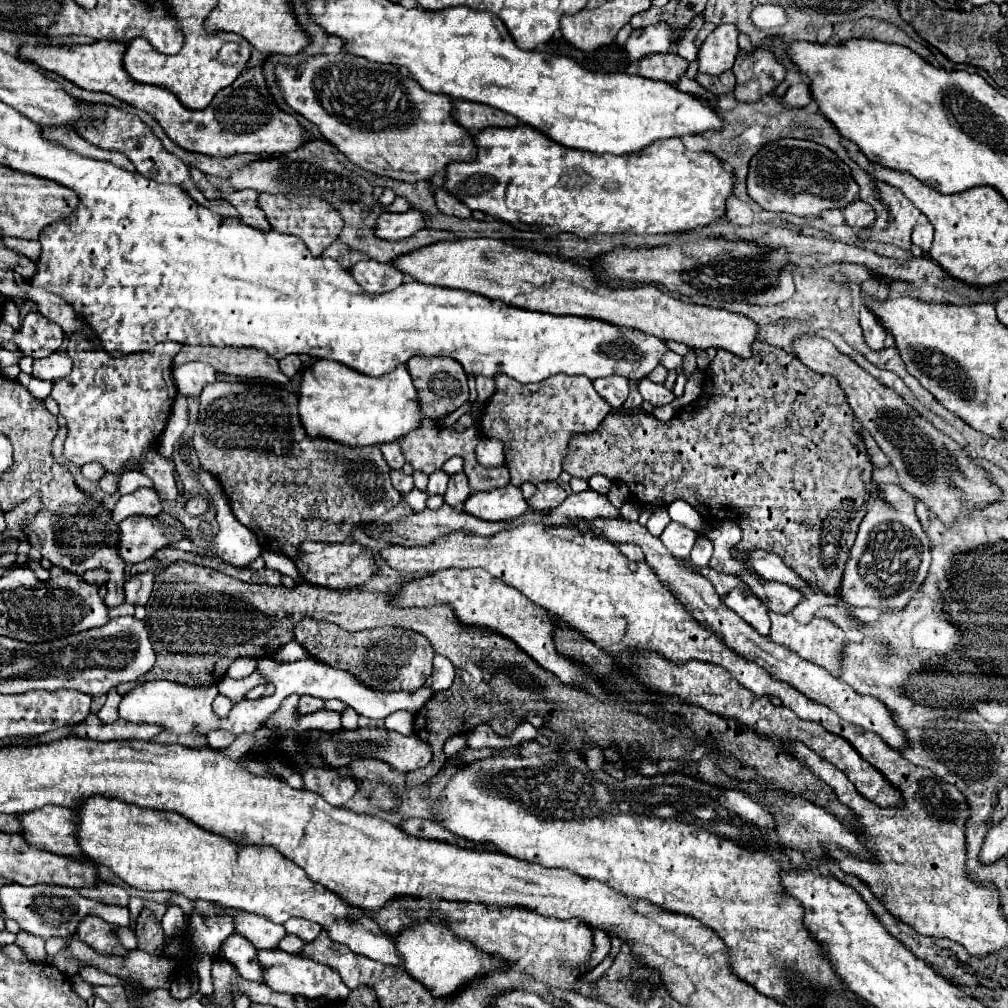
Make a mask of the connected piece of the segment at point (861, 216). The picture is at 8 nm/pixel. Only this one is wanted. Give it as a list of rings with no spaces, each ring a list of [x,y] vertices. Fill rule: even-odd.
[[[855,200],[853,204],[845,206],[841,212],[843,212],[845,224],[849,224],[851,228],[865,228],[875,222],[873,208],[869,204],[865,204],[863,200]]]

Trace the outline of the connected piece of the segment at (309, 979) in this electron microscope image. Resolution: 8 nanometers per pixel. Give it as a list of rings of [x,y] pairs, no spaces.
[[[257,950],[257,962],[263,968],[263,984],[267,984],[275,992],[289,992],[295,996],[305,996],[305,998],[319,998],[319,996],[329,996],[331,1000],[345,1000],[349,996],[349,988],[343,984],[343,980],[333,972],[333,968],[313,962],[309,958],[297,956],[297,954],[287,954],[283,950]]]

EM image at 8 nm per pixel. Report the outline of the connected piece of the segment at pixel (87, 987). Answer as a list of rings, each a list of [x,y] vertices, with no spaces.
[[[73,976],[73,978],[71,978],[71,984],[73,984],[73,990],[75,990],[83,1000],[87,1000],[87,998],[93,996],[93,986],[91,986],[89,982],[85,982],[81,976]]]

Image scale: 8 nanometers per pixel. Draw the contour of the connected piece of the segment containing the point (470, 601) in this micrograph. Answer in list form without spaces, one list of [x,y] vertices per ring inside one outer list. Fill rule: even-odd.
[[[455,568],[453,570],[443,570],[441,574],[431,574],[421,580],[411,580],[407,586],[403,586],[397,594],[397,604],[401,606],[433,606],[433,604],[449,604],[457,620],[461,620],[463,626],[477,626],[477,628],[487,628],[493,632],[503,634],[505,638],[513,640],[517,646],[523,648],[537,664],[543,668],[549,668],[549,672],[557,674],[565,684],[573,684],[573,680],[581,680],[585,672],[581,668],[573,668],[569,660],[563,656],[557,656],[557,650],[553,648],[553,640],[549,640],[549,616],[543,608],[537,608],[533,602],[525,600],[517,590],[509,588],[507,584],[501,584],[499,580],[493,580],[489,574],[479,576],[479,570],[463,570],[459,578],[459,586],[455,584]],[[475,578],[475,580],[473,580]],[[545,614],[545,616],[543,616]]]

